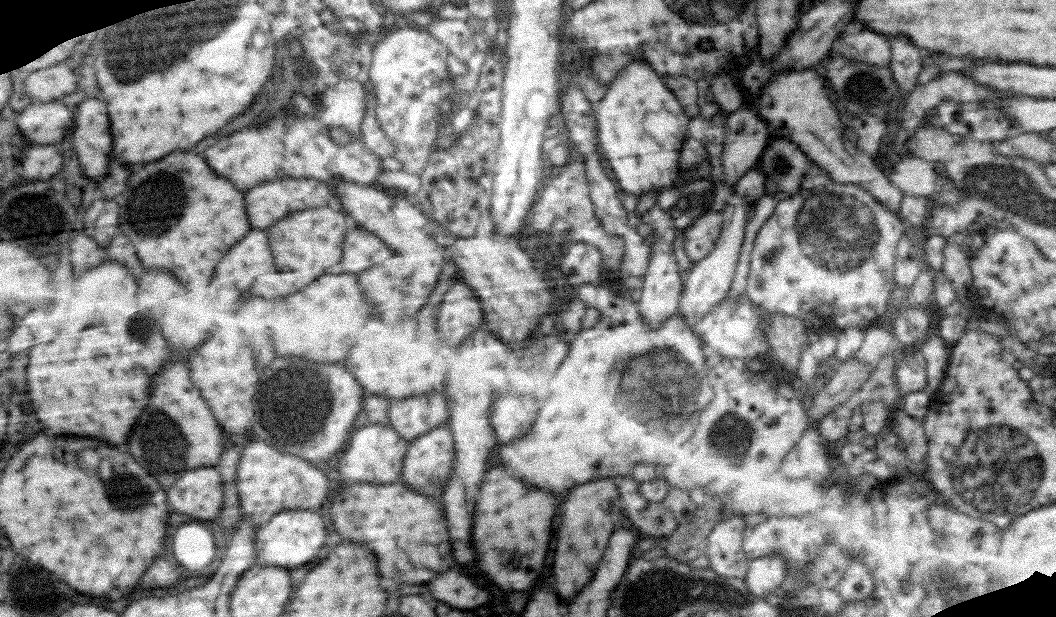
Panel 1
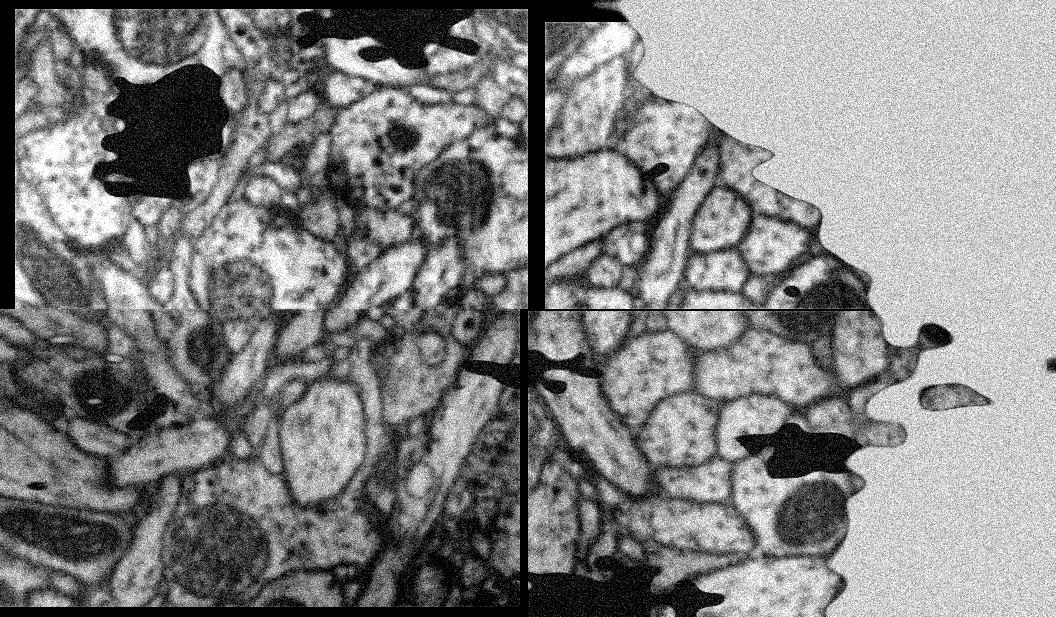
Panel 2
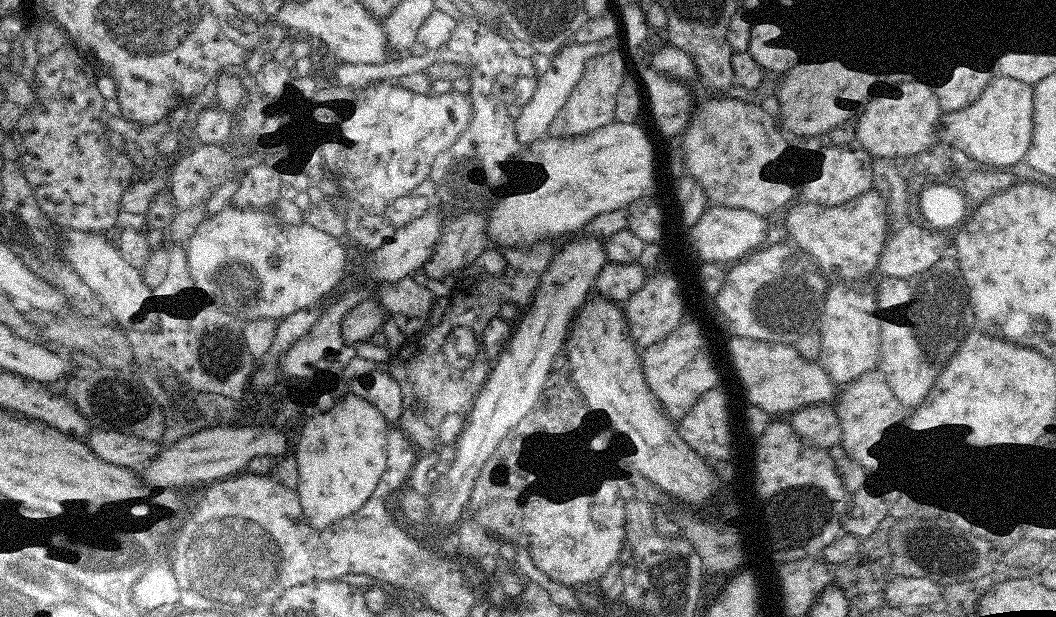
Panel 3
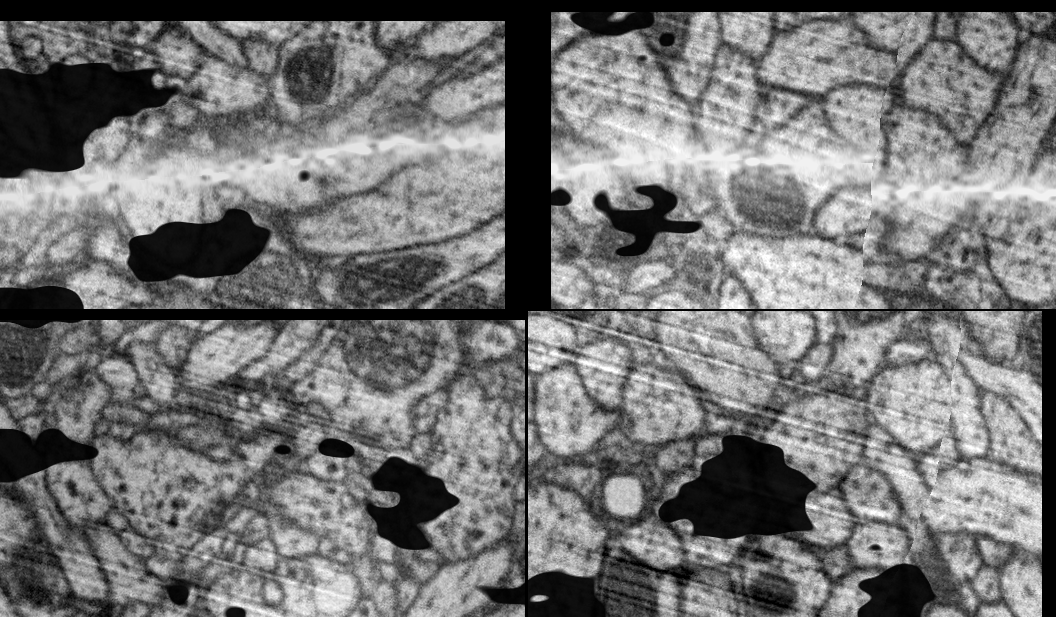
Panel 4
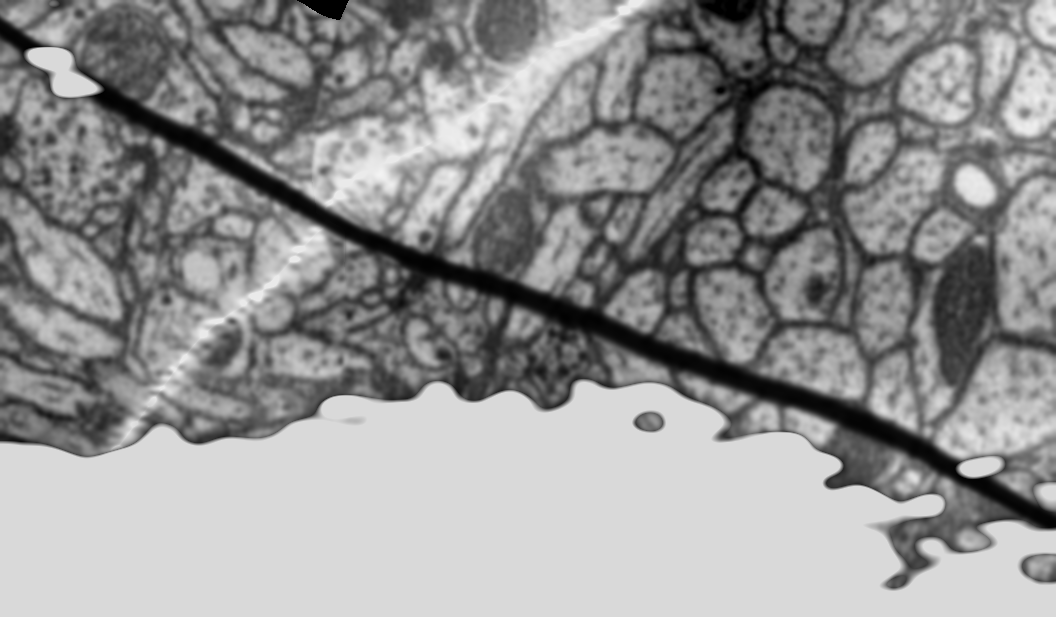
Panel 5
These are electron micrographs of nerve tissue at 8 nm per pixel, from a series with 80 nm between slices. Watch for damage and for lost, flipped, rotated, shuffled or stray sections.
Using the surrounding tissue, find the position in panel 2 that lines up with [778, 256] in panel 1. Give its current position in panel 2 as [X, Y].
[304, 287]

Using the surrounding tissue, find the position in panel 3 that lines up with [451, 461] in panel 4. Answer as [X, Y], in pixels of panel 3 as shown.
[88, 126]

